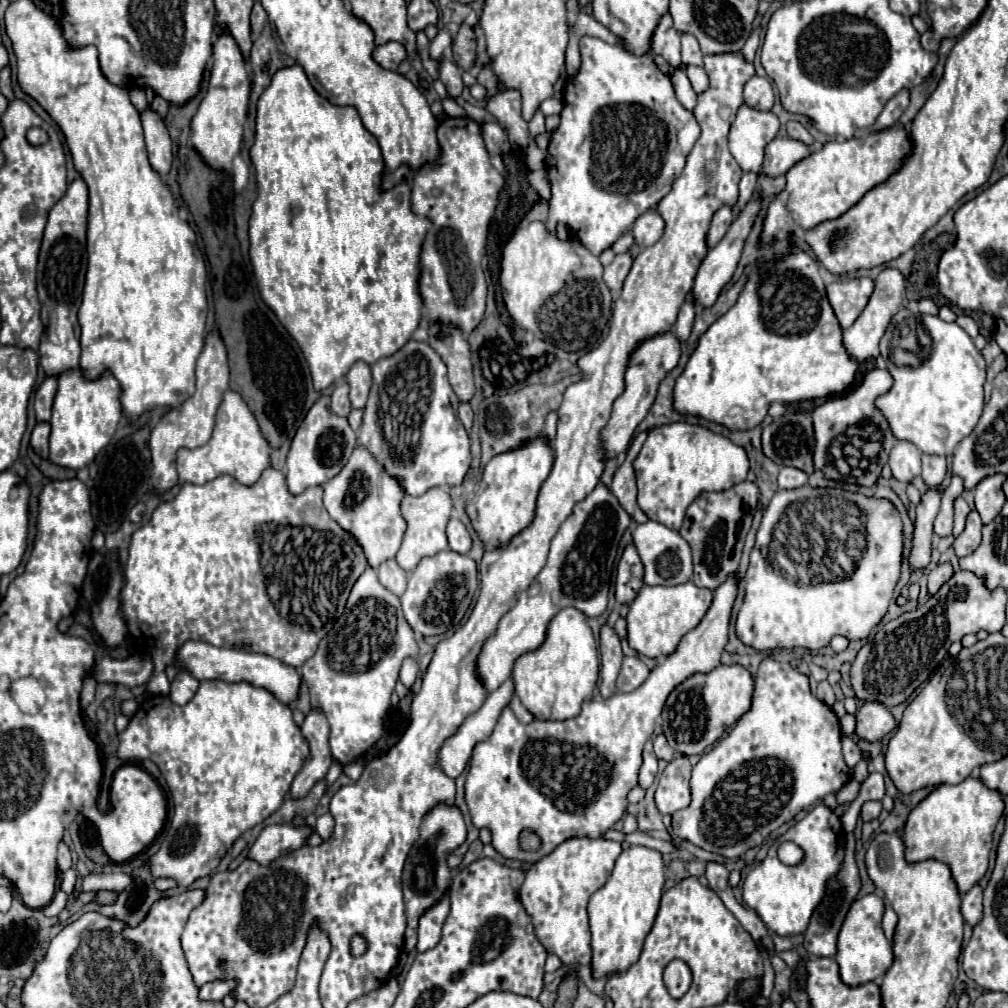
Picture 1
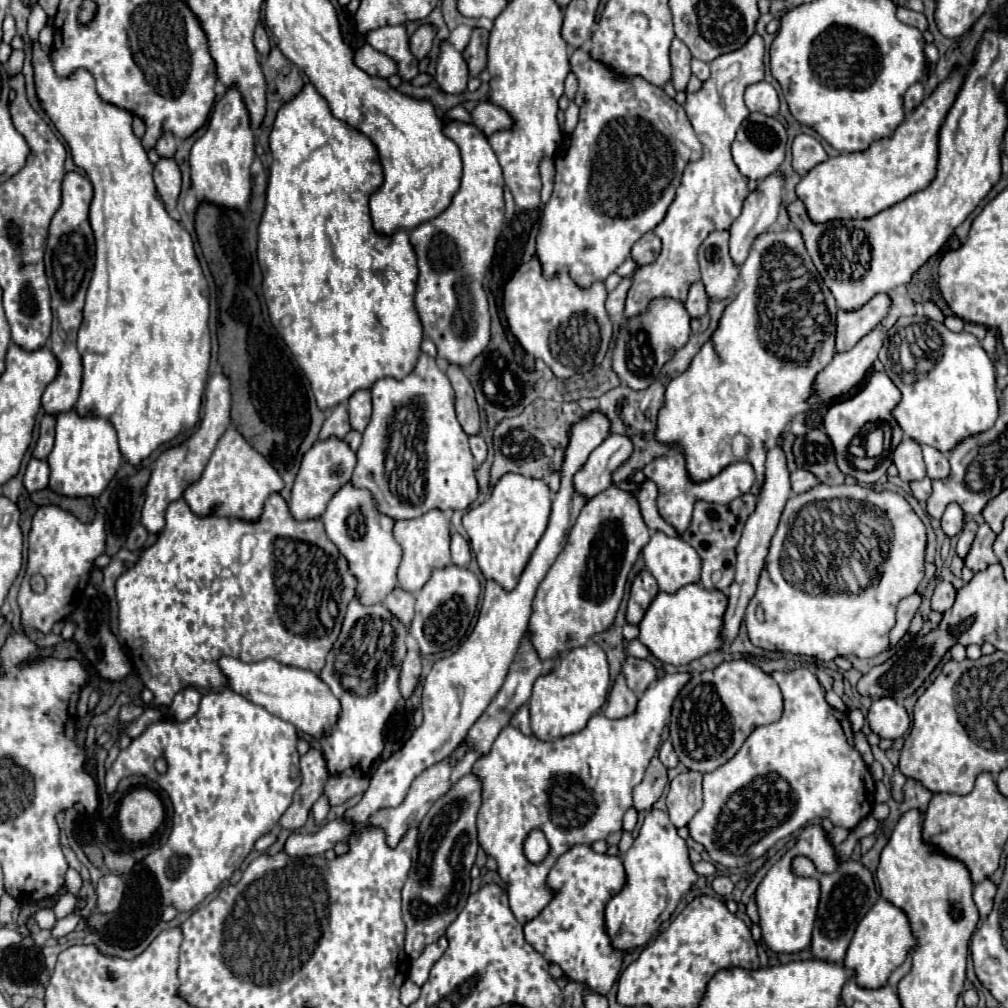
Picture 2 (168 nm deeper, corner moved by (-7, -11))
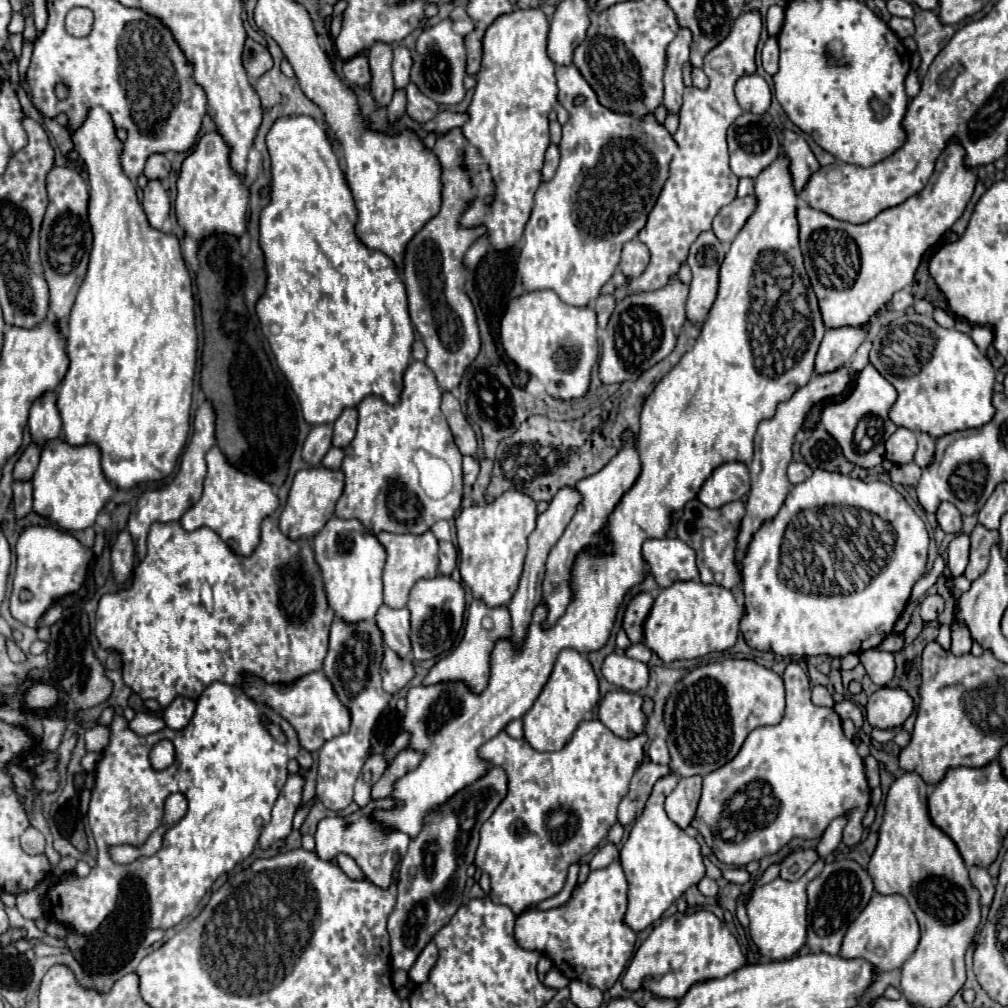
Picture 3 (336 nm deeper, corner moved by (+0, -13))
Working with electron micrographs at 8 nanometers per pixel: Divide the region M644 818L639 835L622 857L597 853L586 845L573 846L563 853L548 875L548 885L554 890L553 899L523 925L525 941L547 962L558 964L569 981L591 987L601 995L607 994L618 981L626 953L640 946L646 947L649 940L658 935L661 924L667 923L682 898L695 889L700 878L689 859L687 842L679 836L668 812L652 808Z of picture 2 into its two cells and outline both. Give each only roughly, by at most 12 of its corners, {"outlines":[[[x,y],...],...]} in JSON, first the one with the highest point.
{"outlines":[[[652,808],[605,907],[613,947],[658,935],[700,878],[668,812]],[[576,845],[548,875],[553,899],[525,941],[570,981],[607,994],[625,951],[605,907],[622,857]]]}

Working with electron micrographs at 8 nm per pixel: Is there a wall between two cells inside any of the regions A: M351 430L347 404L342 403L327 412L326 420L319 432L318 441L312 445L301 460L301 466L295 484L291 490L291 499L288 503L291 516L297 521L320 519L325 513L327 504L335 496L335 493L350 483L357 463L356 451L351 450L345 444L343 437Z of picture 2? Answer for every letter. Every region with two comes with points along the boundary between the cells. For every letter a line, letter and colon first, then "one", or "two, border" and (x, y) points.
A: two, border (342, 439), (337, 436), (329, 436), (326, 439), (318, 440)

